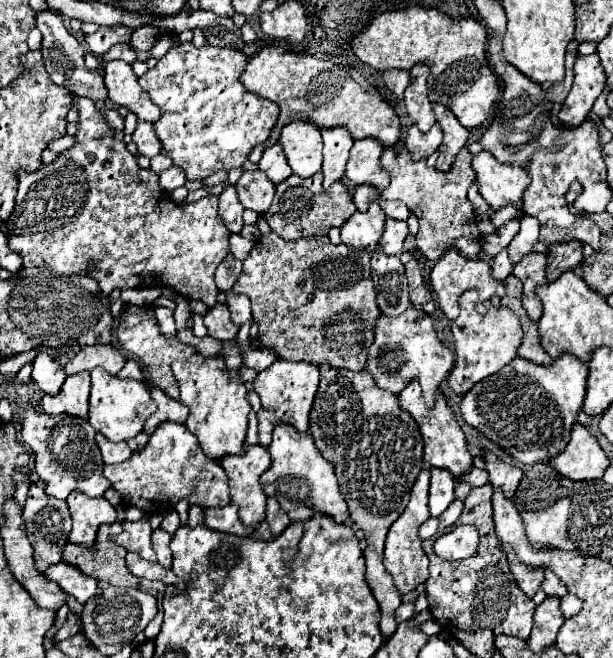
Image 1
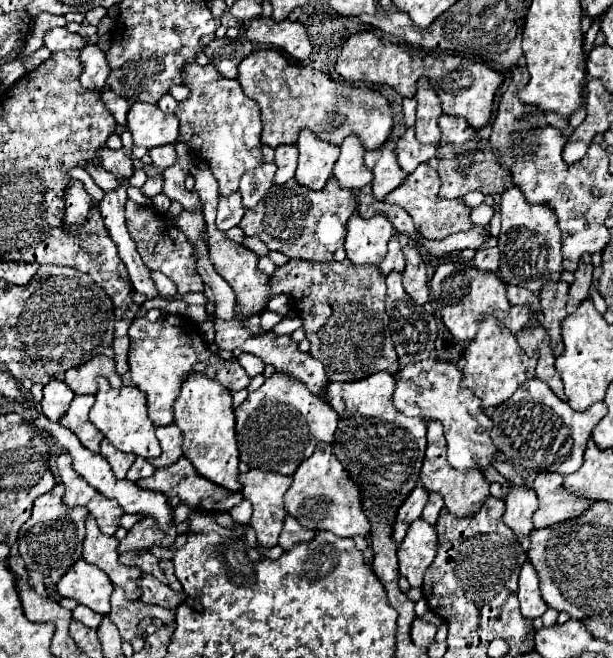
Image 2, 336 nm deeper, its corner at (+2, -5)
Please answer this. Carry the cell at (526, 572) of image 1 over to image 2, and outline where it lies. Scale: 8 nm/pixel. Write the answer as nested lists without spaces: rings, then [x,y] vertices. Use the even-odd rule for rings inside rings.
[[[529,561],[521,567],[521,575],[519,575],[519,603],[521,603],[521,613],[527,619],[541,617],[547,609],[539,593],[537,573]]]

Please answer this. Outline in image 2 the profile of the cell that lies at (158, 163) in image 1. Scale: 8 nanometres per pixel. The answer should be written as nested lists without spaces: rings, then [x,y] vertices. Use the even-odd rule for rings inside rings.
[[[155,175],[155,177],[149,177],[145,181],[145,185],[141,187],[141,191],[147,195],[147,197],[155,197],[157,193],[161,193],[163,189],[163,177],[161,175]]]

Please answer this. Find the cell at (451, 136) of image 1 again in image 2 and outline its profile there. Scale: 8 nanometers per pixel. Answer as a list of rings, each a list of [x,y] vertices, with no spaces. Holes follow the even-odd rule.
[[[443,115],[439,119],[439,129],[441,129],[441,141],[439,141],[439,167],[437,173],[441,177],[441,189],[439,197],[443,199],[457,199],[463,197],[469,191],[481,191],[483,195],[501,195],[509,187],[513,187],[511,175],[495,163],[495,155],[487,145],[481,145],[477,141],[477,131],[461,117],[451,117]]]

